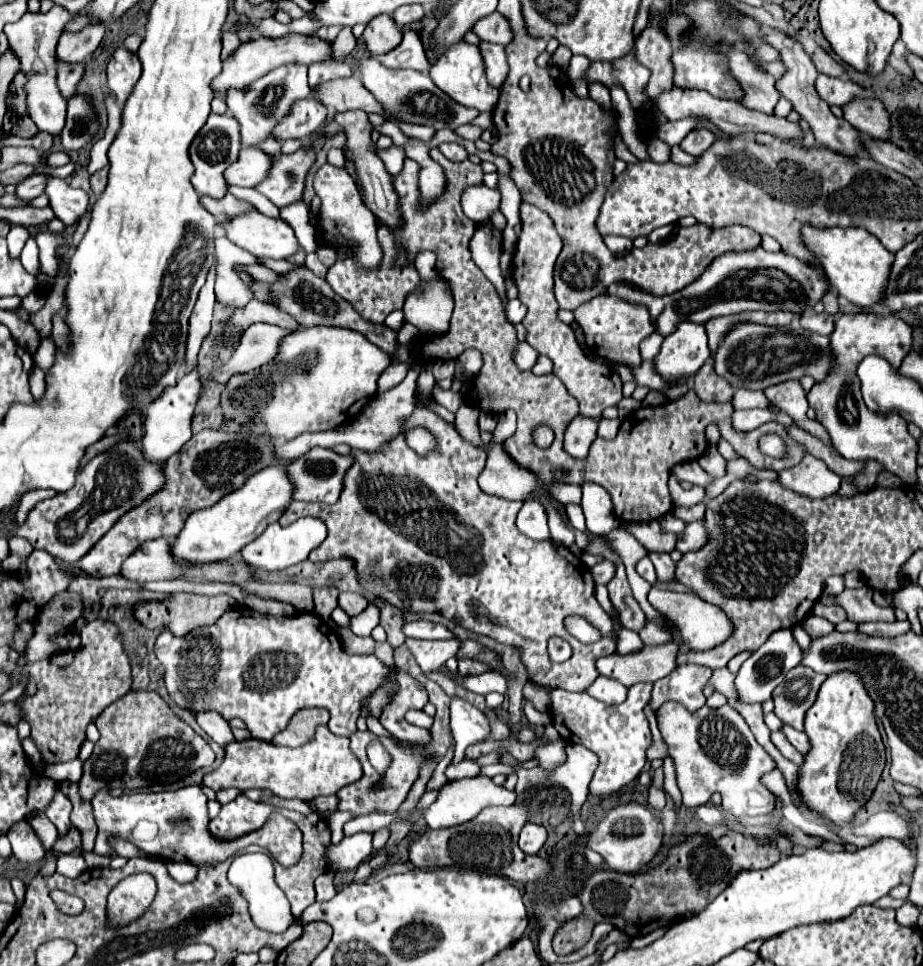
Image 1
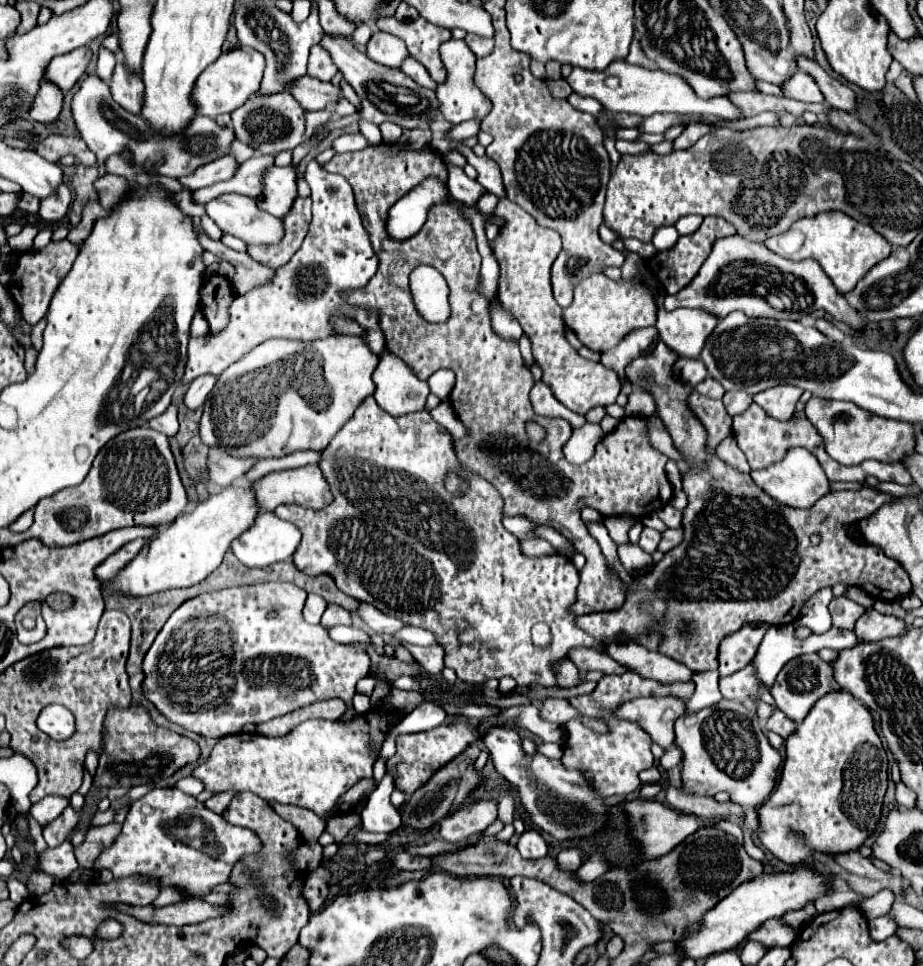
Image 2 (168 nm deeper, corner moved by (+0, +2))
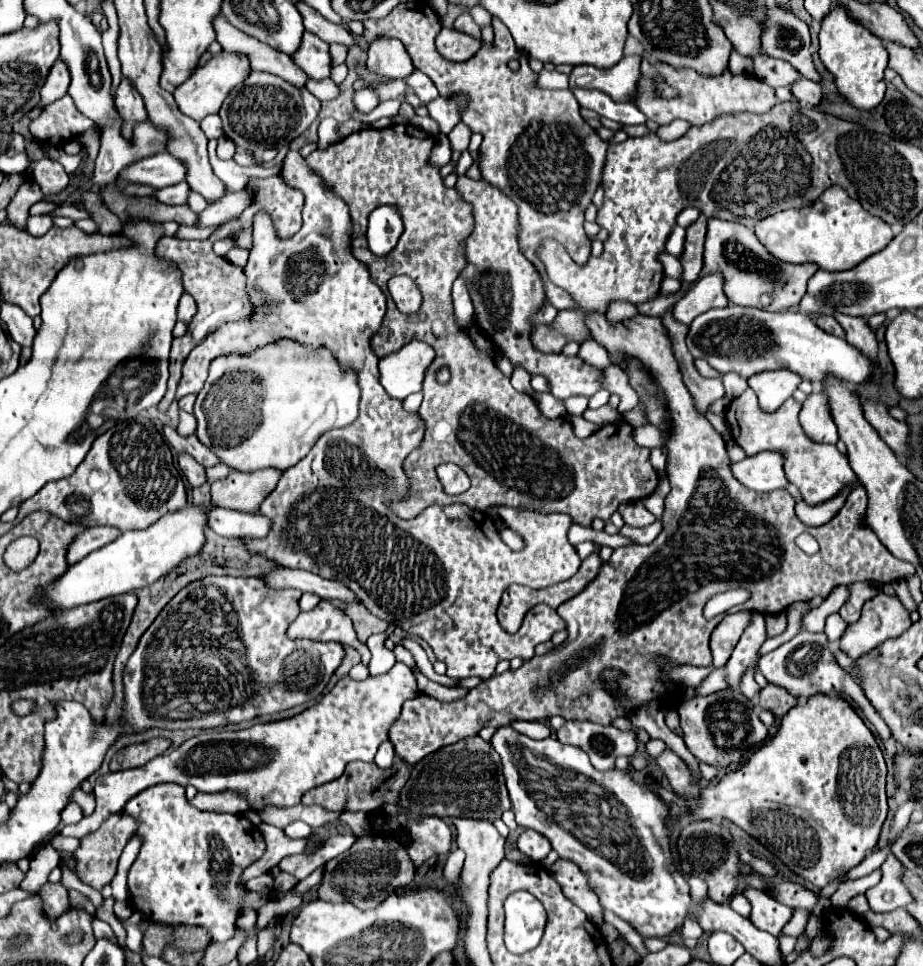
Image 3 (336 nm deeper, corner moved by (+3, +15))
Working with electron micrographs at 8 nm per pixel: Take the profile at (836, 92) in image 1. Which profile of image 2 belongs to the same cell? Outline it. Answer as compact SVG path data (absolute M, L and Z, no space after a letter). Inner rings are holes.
M805 71L795 73L785 83L785 89L781 89L781 91L785 93L785 97L791 97L791 99L797 99L797 101L807 101L807 103L823 103L825 101L817 81Z

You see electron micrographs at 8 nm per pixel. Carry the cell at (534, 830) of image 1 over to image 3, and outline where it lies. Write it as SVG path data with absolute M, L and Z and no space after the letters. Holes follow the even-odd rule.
M524 830L518 838L518 850L528 856L532 862L542 862L548 854L550 854L550 842L538 834L538 832L530 832L530 830Z

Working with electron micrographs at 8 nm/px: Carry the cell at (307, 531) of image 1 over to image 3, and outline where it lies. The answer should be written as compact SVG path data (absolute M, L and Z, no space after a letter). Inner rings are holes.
M214 508L208 512L208 528L226 538L262 538L270 532L270 520L260 514Z

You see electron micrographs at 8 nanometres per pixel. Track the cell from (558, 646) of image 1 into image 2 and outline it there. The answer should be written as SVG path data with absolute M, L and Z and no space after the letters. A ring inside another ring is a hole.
M537 623L531 630L531 638L537 647L547 647L551 643L551 629L545 623Z

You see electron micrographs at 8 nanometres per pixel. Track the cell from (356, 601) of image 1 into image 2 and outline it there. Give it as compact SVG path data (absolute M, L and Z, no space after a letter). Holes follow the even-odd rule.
M329 603L325 613L323 613L323 619L321 619L321 625L323 627L333 627L333 625L351 625L351 611L341 607L341 605L335 605L335 603Z

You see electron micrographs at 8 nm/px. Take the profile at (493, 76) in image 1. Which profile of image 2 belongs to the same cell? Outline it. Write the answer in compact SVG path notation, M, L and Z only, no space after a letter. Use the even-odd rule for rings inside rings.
M469 33L465 37L465 43L469 45L469 49L477 55L477 57L487 57L491 51L493 51L493 45L495 41L493 39L483 39L483 37L477 37L473 33Z

